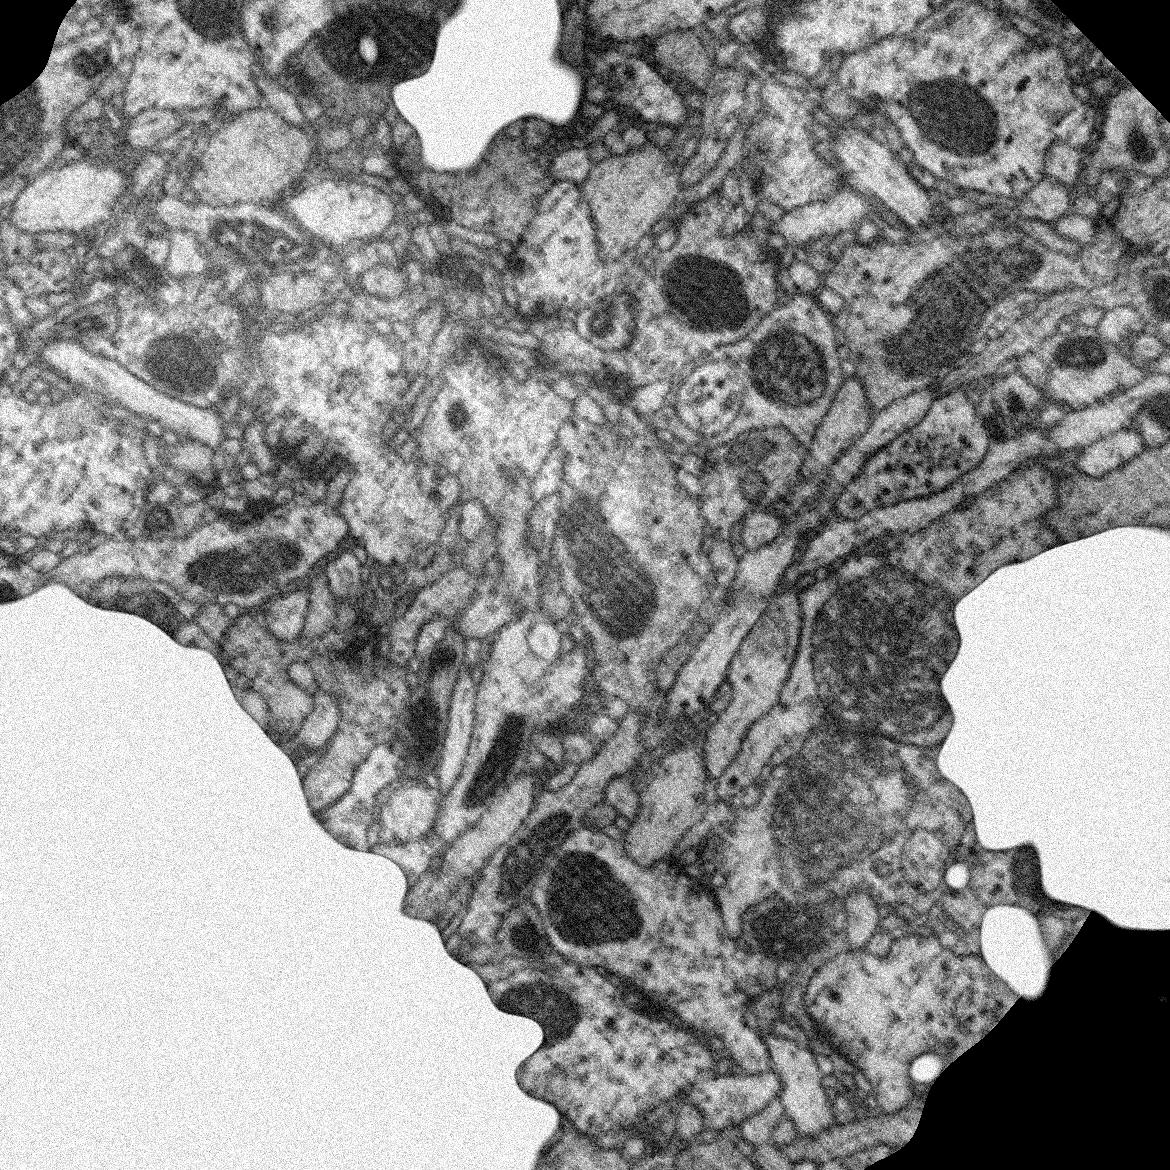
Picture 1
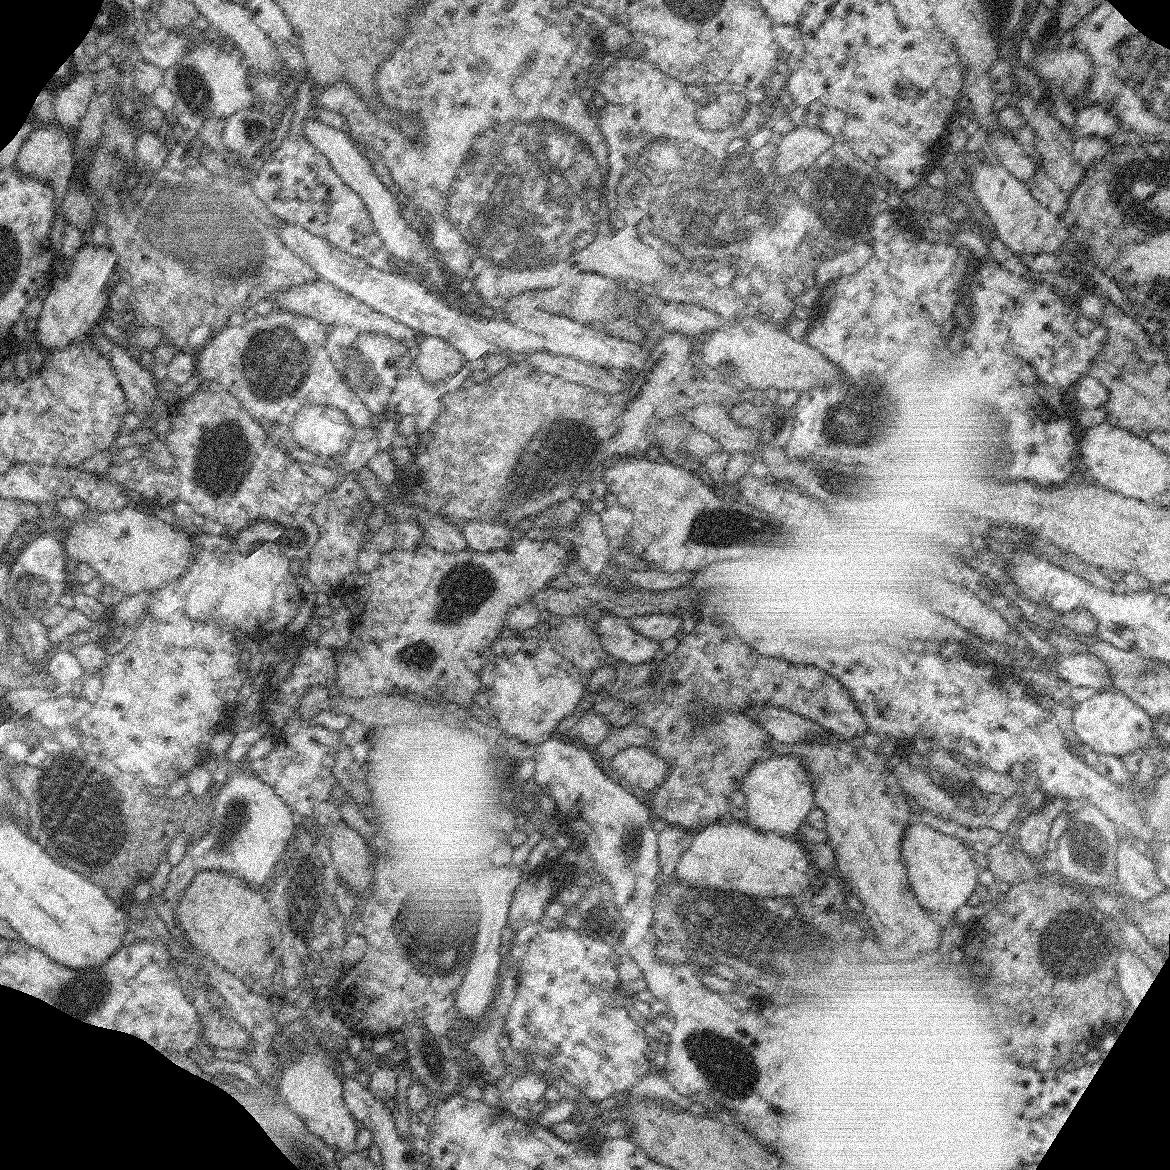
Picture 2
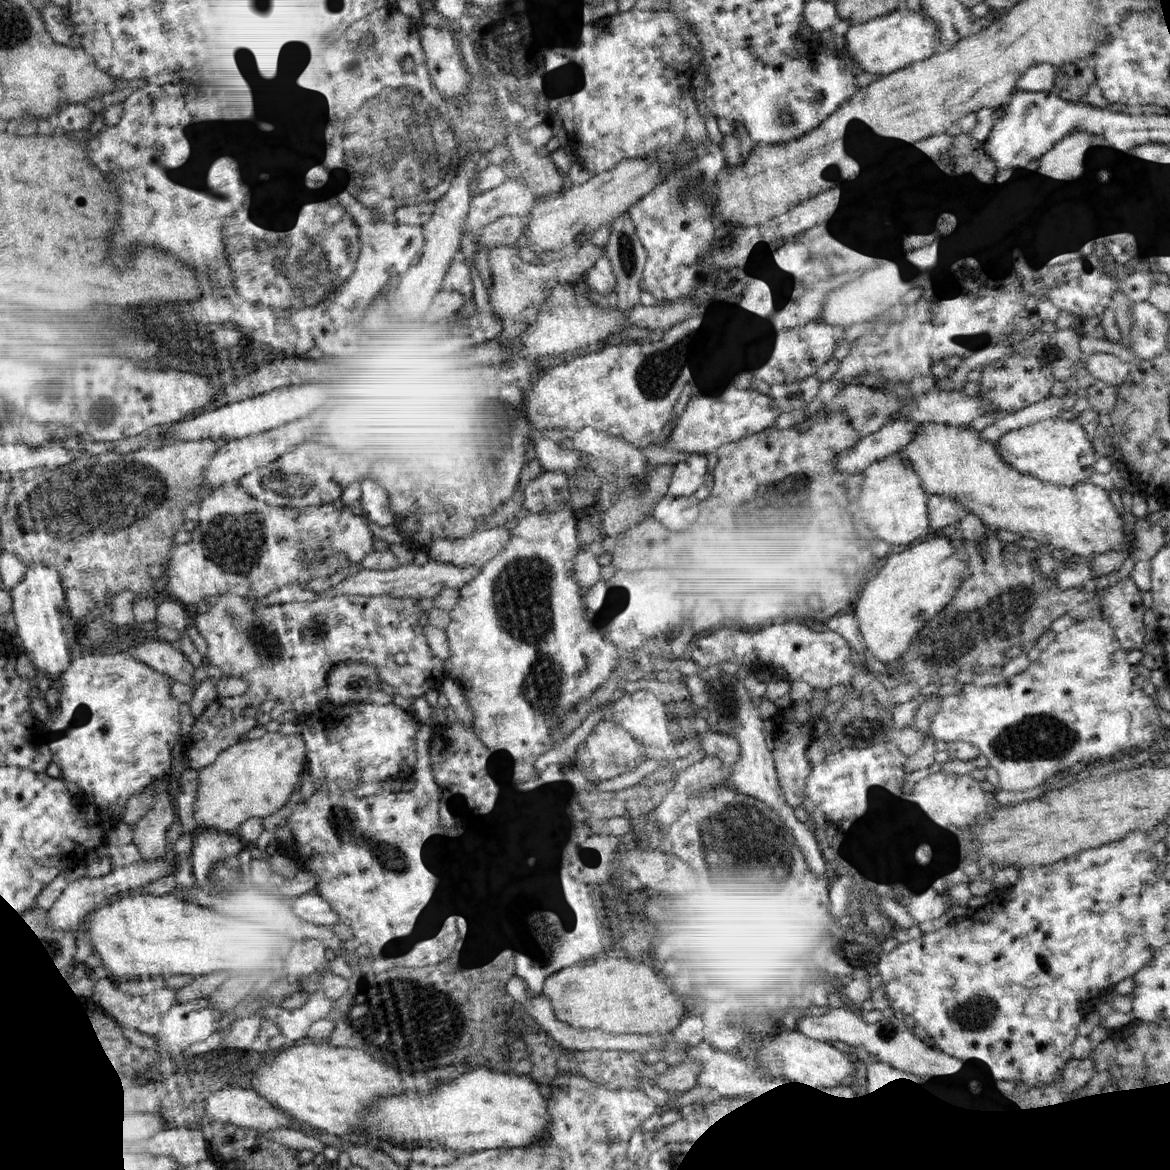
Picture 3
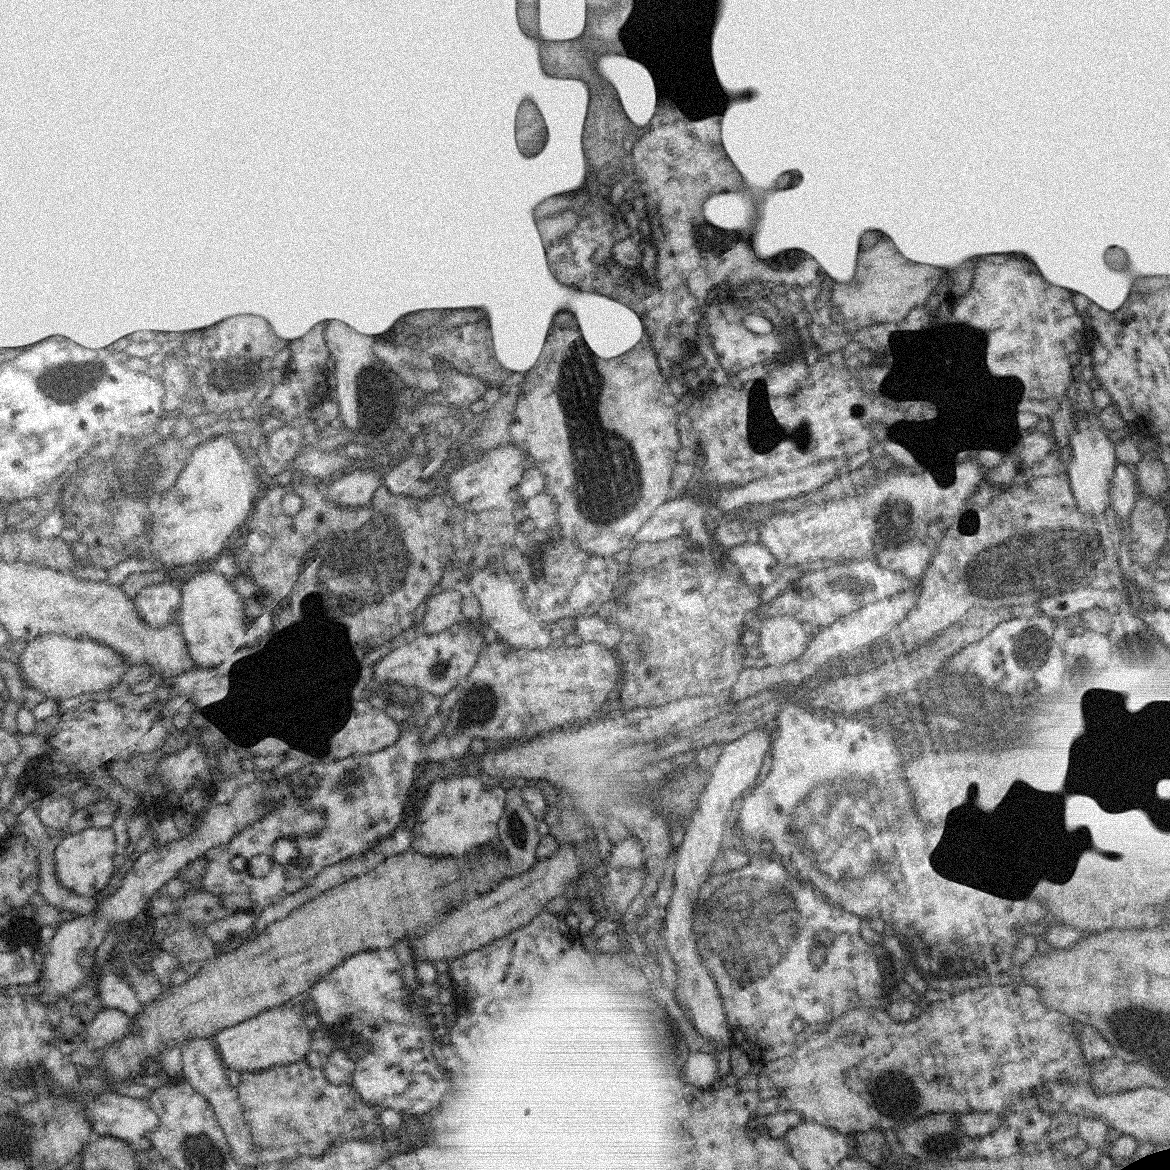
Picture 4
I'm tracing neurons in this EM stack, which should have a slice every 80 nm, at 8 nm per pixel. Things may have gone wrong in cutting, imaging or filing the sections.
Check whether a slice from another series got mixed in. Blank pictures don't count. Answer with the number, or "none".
none

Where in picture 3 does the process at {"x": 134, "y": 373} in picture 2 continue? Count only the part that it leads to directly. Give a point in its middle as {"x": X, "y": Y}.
{"x": 160, "y": 657}

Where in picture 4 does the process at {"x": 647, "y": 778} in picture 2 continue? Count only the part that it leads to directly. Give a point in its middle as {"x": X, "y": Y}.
{"x": 355, "y": 488}

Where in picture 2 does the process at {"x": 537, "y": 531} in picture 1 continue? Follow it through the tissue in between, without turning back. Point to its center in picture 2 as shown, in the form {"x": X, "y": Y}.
{"x": 480, "y": 537}

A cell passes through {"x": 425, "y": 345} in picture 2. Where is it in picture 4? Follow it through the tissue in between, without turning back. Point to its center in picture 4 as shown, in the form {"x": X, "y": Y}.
{"x": 782, "y": 639}

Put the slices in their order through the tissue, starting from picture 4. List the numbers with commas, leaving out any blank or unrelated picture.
4, 3, 2, 1

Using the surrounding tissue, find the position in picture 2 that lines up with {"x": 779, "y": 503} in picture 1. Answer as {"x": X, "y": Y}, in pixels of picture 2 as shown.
{"x": 406, "y": 337}

